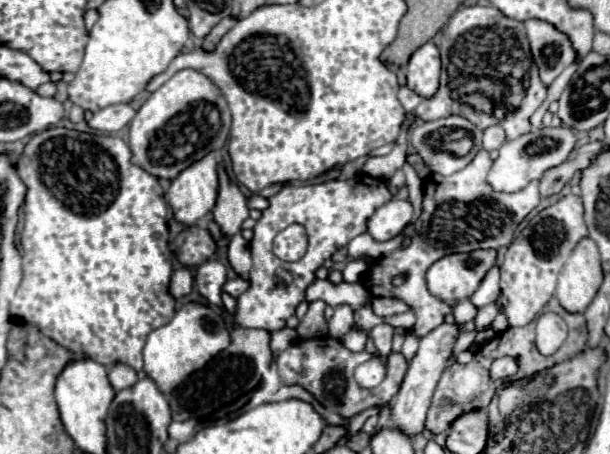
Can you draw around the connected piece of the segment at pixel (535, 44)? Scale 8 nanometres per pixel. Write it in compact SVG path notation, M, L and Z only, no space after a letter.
M528 19L524 23L530 39L532 57L540 67L540 77L544 85L550 85L576 59L574 47L570 45L566 33L558 31L546 21Z

